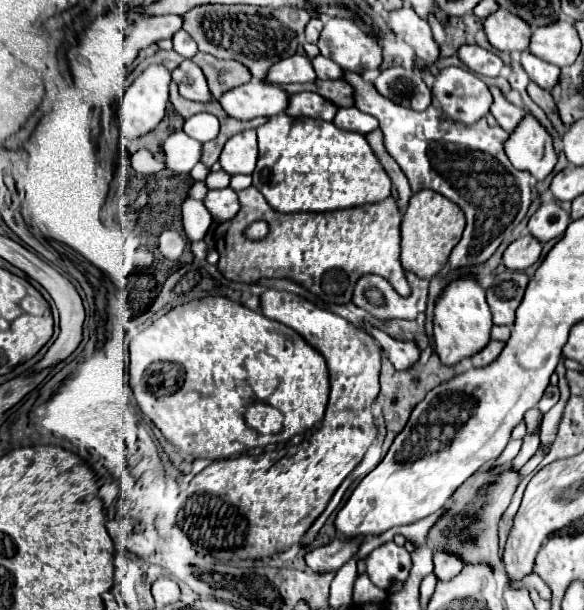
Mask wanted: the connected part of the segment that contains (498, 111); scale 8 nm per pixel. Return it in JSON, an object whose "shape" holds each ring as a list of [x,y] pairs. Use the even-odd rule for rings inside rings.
{"shape":[[[490,86],[490,92],[494,96],[494,102],[490,106],[490,114],[496,118],[496,122],[510,134],[510,130],[514,130],[514,126],[518,126],[518,122],[522,122],[522,118],[526,116],[526,110],[520,106],[510,104],[504,94],[500,92],[500,88]]]}

